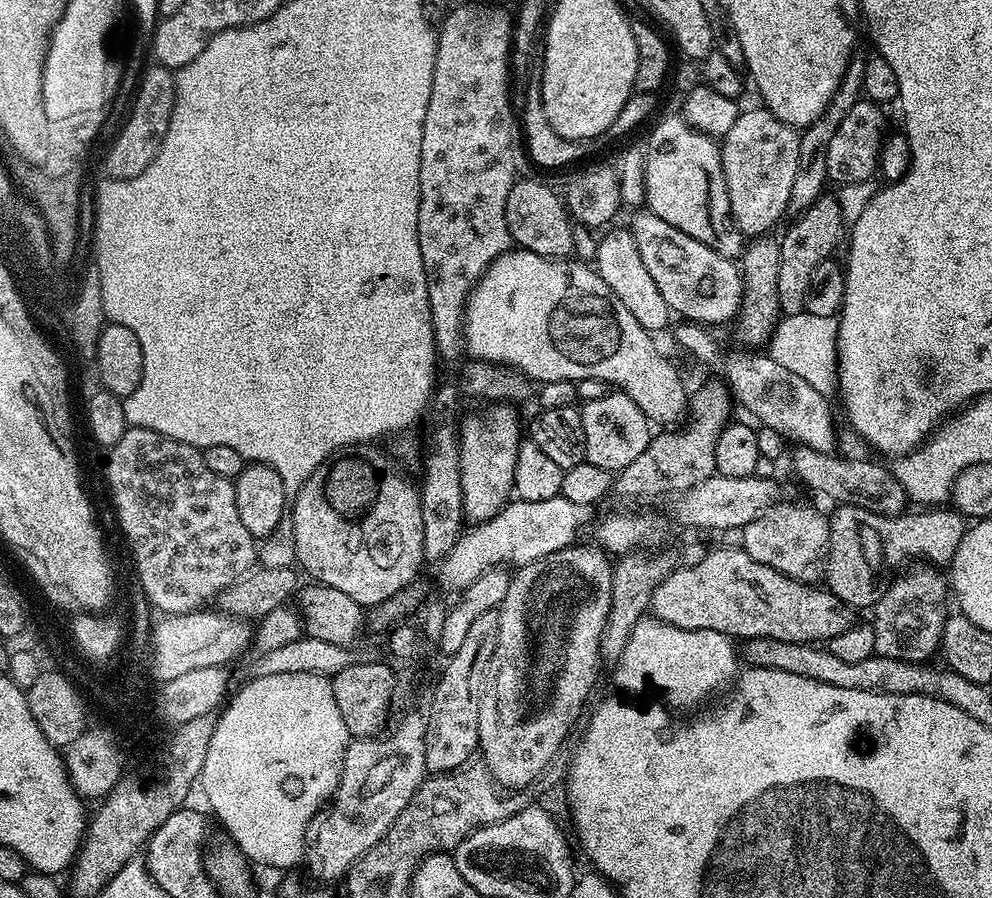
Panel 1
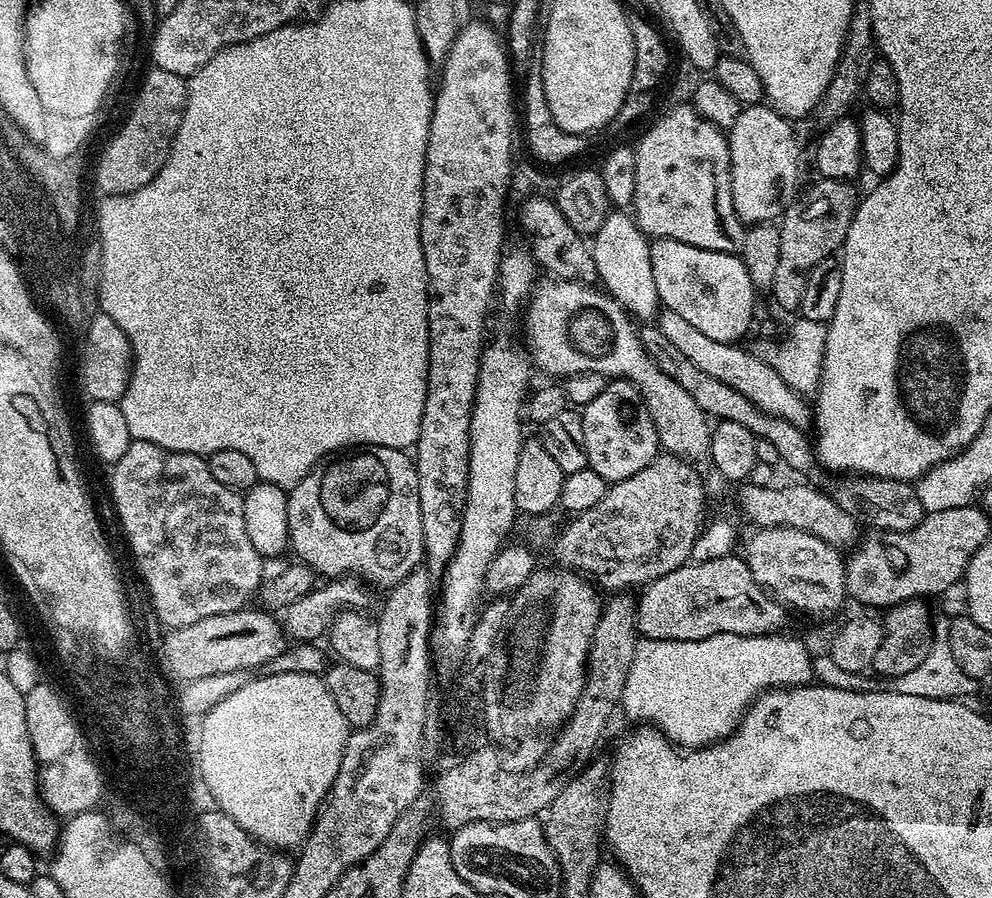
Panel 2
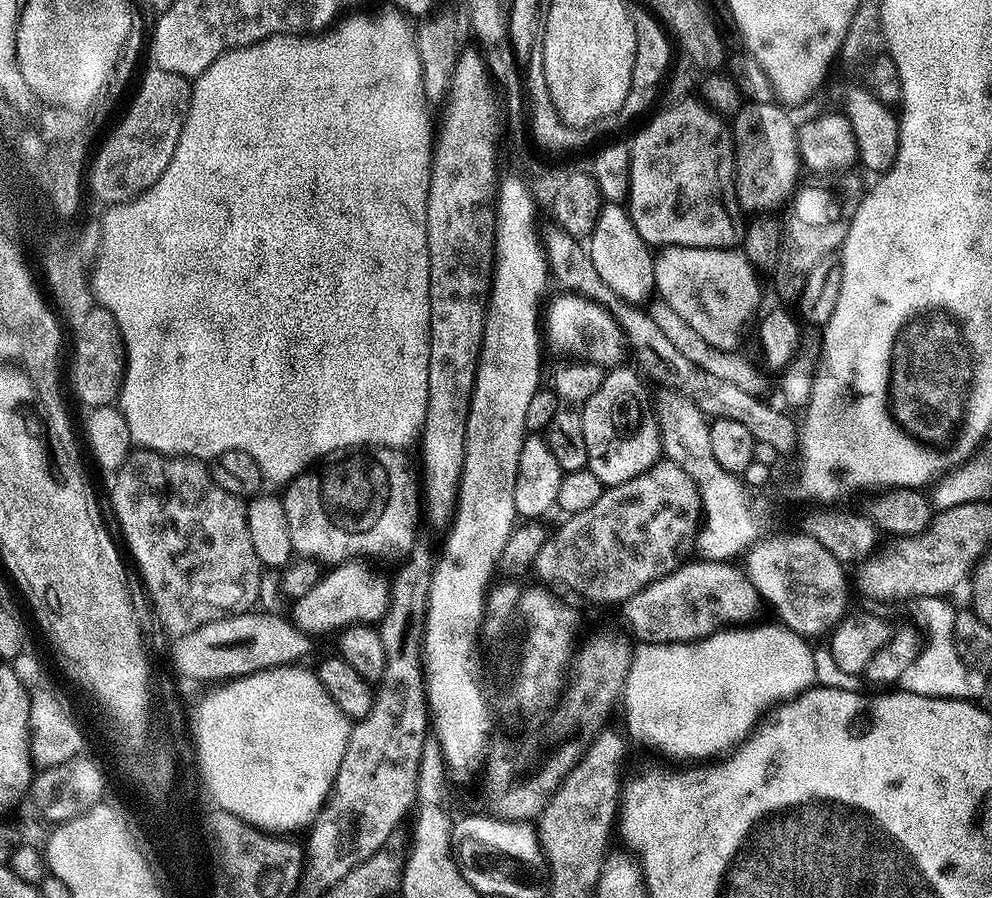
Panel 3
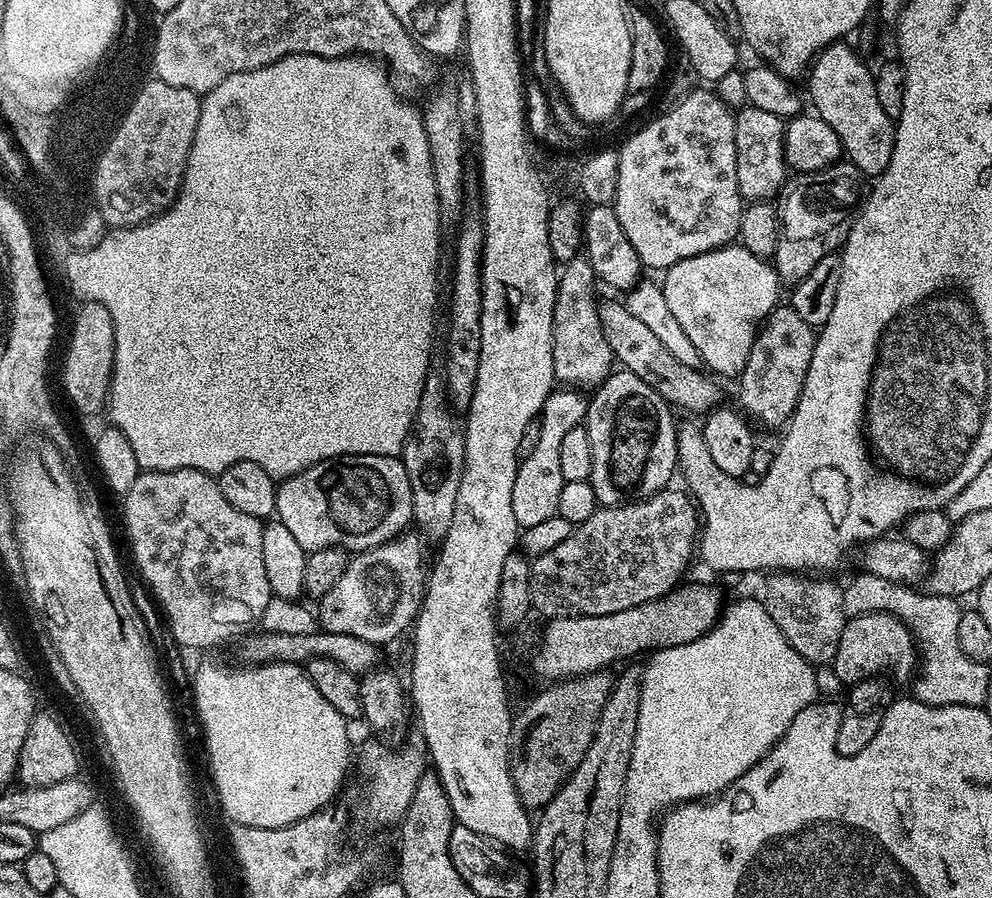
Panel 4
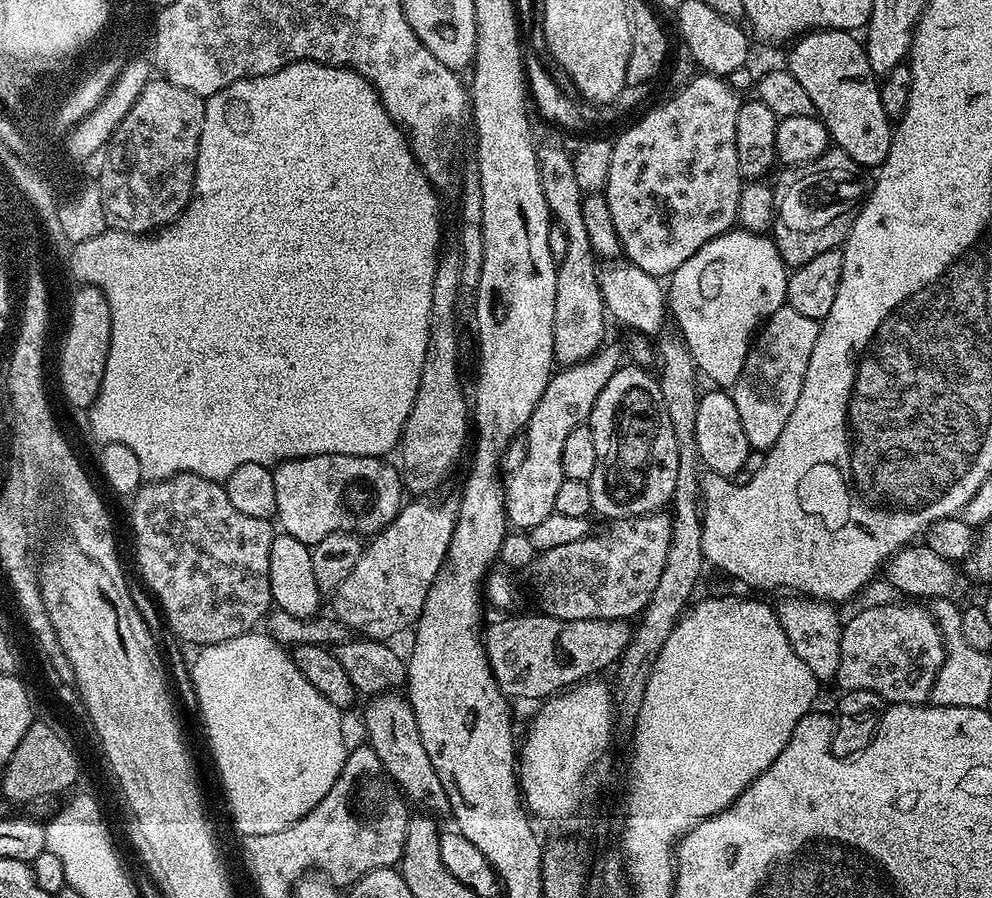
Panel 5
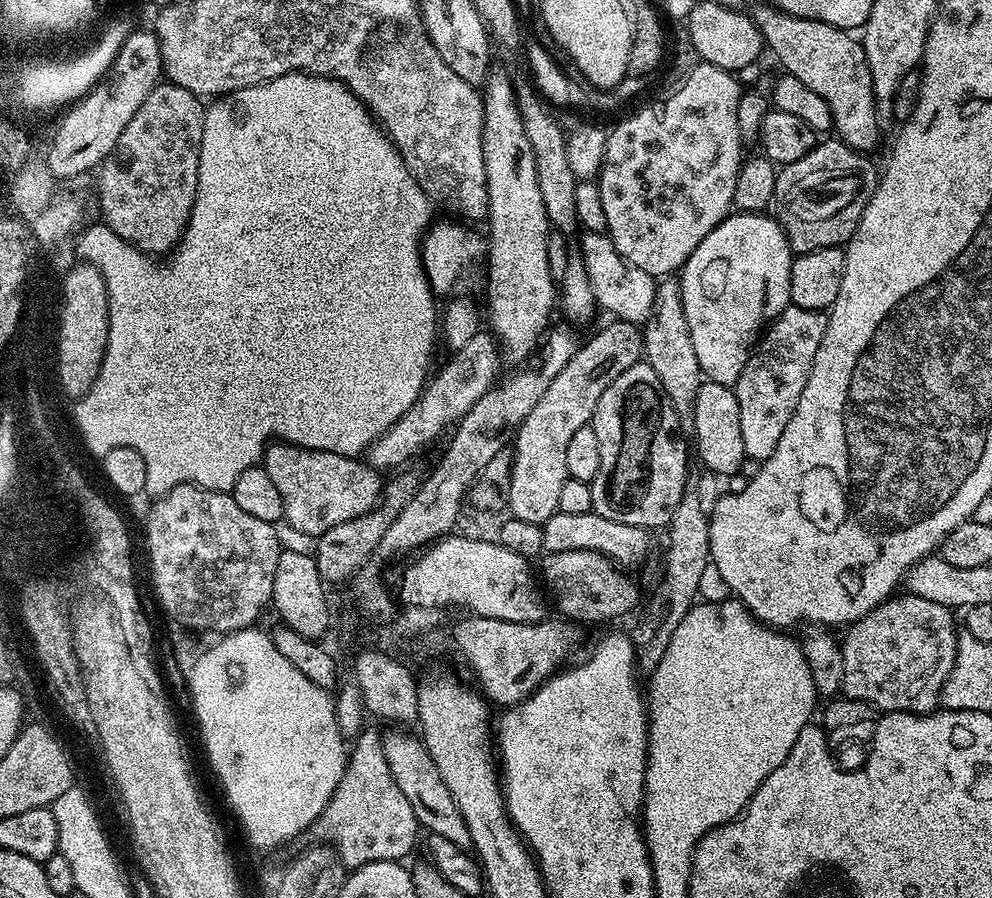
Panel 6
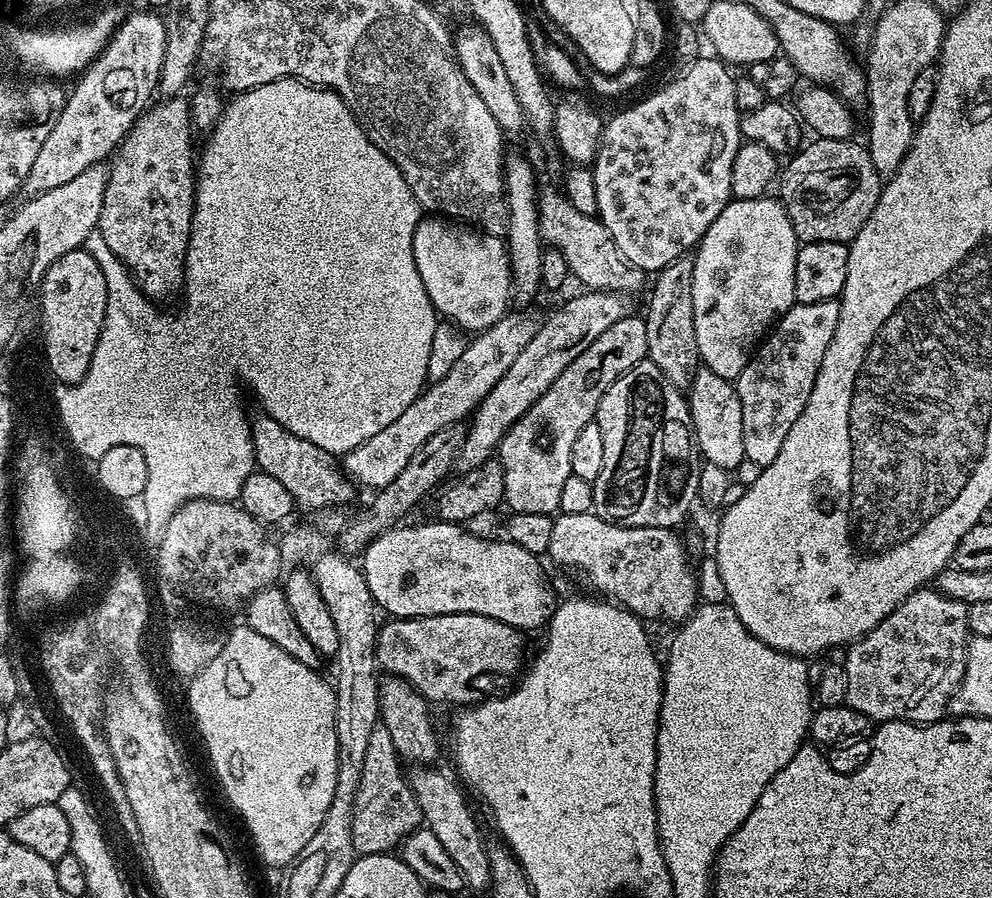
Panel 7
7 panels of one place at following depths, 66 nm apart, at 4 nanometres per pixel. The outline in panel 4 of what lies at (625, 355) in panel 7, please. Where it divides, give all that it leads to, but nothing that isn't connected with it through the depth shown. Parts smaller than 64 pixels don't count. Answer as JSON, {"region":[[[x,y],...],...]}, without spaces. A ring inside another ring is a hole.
{"region":[[[560,386],[552,391],[544,403],[544,413],[539,417],[540,433],[538,442],[530,456],[519,461],[514,478],[514,518],[521,529],[534,526],[534,522],[556,515],[558,497],[562,495],[562,469],[560,468],[560,448],[566,430],[572,428],[574,417],[568,412],[587,413],[589,397],[572,386]]]}

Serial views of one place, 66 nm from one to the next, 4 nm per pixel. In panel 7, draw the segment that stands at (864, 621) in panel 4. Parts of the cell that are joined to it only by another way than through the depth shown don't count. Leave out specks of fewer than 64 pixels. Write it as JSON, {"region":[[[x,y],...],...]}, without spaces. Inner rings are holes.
{"region":[[[935,587],[919,588],[914,594],[906,597],[890,614],[886,614],[886,618],[882,618],[882,622],[878,622],[878,626],[874,626],[874,630],[867,632],[861,640],[855,640],[854,643],[847,645],[846,653],[848,652],[848,657],[843,657],[842,660],[844,673],[846,674],[846,686],[848,687],[847,707],[858,710],[858,714],[866,714],[866,718],[870,718],[873,722],[905,720],[911,724],[933,724],[945,719],[948,711],[948,699],[954,695],[957,686],[962,682],[969,639],[968,605],[949,596],[944,596]]]}

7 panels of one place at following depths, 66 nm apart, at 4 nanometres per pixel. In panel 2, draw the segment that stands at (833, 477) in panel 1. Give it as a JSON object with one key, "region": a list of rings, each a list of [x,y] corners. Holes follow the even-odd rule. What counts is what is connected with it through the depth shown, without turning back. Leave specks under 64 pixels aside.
{"region":[[[659,327],[649,328],[652,329],[648,333],[645,331],[642,336],[644,347],[651,354],[656,365],[666,374],[670,374],[670,378],[674,378],[674,382],[678,382],[678,386],[682,386],[682,390],[686,390],[686,394],[690,394],[694,398],[694,402],[698,402],[705,417],[716,416],[717,421],[738,422],[741,426],[746,426],[746,430],[753,432],[759,439],[771,442],[778,450],[780,464],[783,467],[788,467],[792,472],[797,472],[800,475],[797,477],[808,478],[808,475],[818,468],[815,447],[805,429],[794,426],[777,416],[772,416],[768,412],[763,412],[758,405],[750,402],[750,398],[746,398],[742,394],[738,394],[738,390],[726,386],[726,382],[718,382],[718,378],[710,378],[710,374],[698,370],[698,366],[694,366],[694,362],[690,362],[690,358],[685,358],[679,350],[674,350],[674,346],[670,346],[670,342],[666,342],[666,338],[660,333]],[[844,474],[830,487],[830,495],[846,514],[856,517],[857,521],[868,523],[872,530],[905,532],[923,520],[926,513],[922,502],[918,502],[915,487],[909,481],[895,480],[889,476],[866,476],[863,474]]]}

